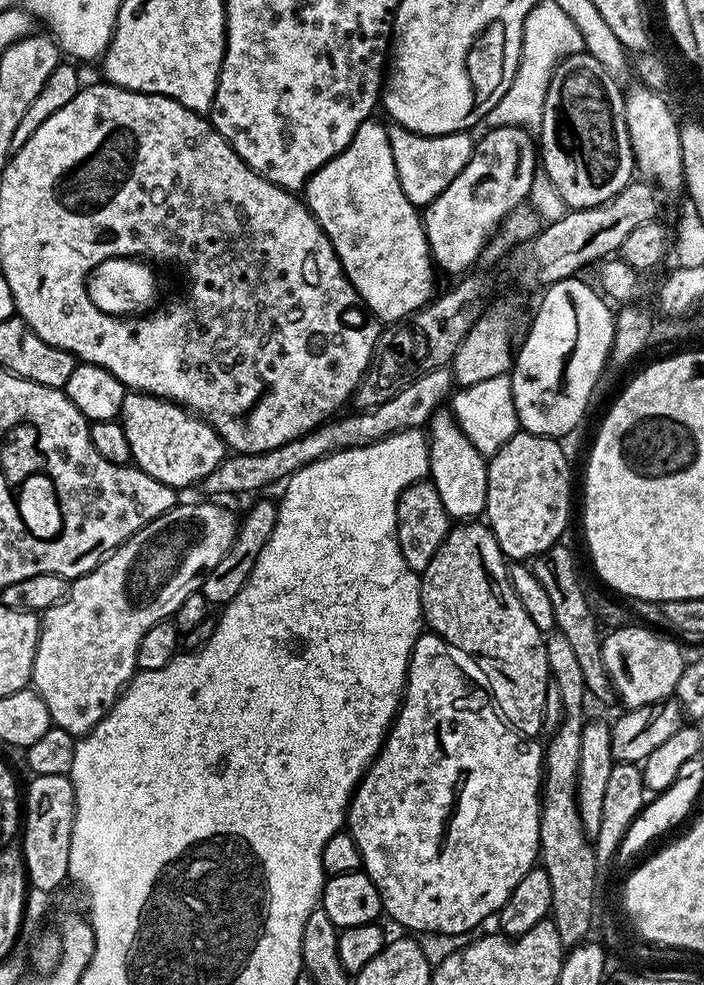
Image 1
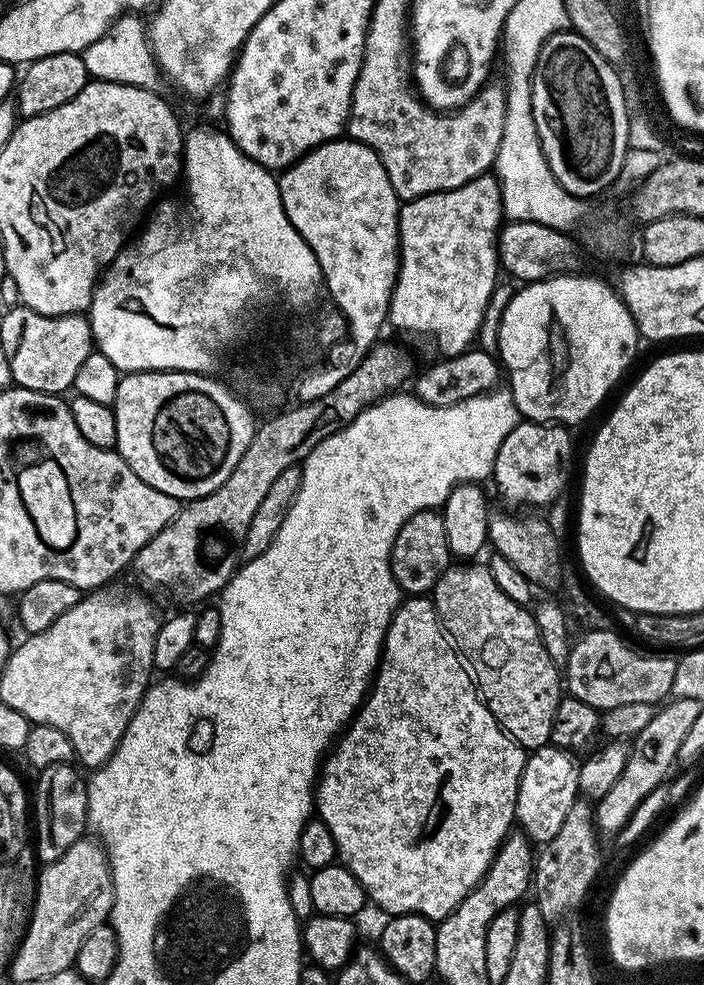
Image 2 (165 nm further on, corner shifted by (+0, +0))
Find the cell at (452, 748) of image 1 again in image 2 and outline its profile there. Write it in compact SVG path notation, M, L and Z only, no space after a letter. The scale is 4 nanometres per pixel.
M427 595L408 596L392 616L388 633L384 636L380 667L375 673L364 703L323 761L322 771L314 789L314 812L322 822L326 822L326 826L330 826L339 863L351 870L354 878L358 878L358 882L364 887L365 897L371 903L373 900L382 911L388 912L389 917L415 912L417 916L425 916L430 921L439 922L445 920L475 890L480 879L488 873L492 859L496 857L496 851L513 831L516 799L525 759L525 749L501 728L496 715L485 704L468 664L441 626L431 599Z

